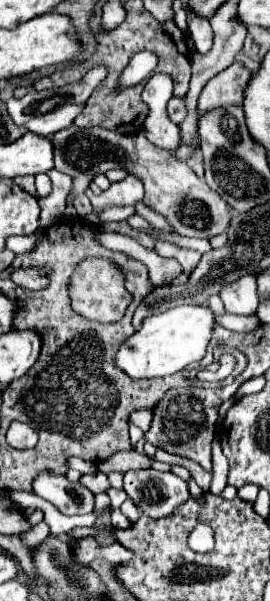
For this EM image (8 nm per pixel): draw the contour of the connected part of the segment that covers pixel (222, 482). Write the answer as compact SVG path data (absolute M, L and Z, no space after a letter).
M215 439L215 441L213 441L213 481L211 481L209 493L221 495L221 491L223 491L225 485L227 485L227 473L229 473L227 457L223 455L219 441Z

